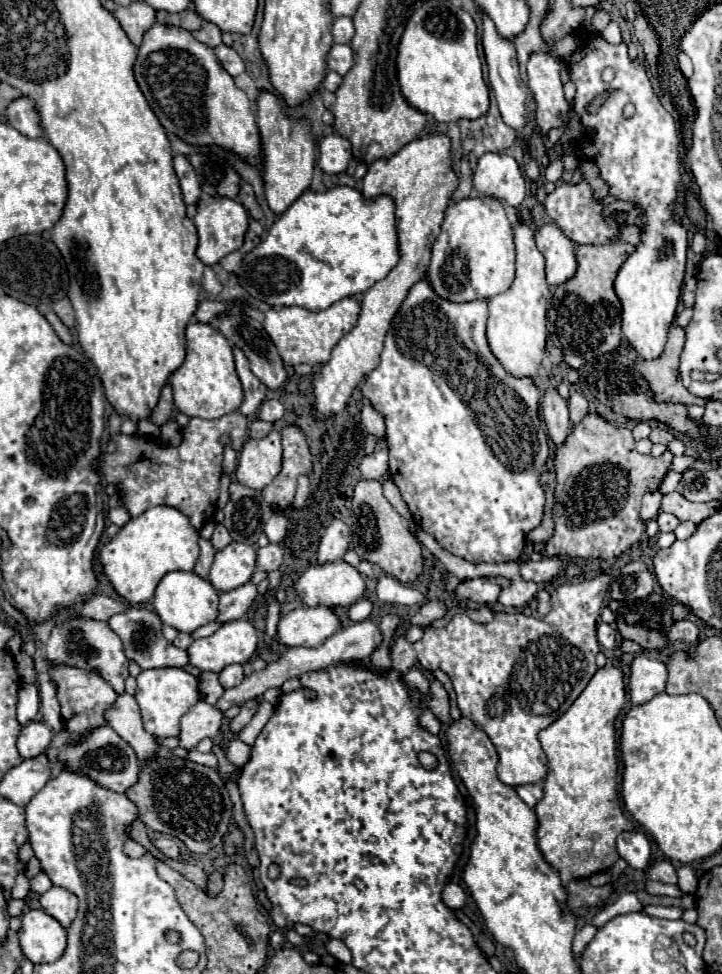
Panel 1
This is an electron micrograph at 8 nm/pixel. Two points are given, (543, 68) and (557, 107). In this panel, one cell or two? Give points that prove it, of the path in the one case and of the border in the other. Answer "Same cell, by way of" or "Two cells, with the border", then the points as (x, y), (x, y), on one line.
Same cell, by way of (553, 80)

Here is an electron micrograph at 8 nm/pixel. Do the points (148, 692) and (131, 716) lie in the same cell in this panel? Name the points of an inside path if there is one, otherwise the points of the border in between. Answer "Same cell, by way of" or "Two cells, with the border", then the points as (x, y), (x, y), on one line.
Two cells, with the border (135, 696), (135, 699), (139, 704), (139, 709), (141, 710), (141, 717), (144, 721), (145, 729), (149, 733), (152, 733), (158, 740)

